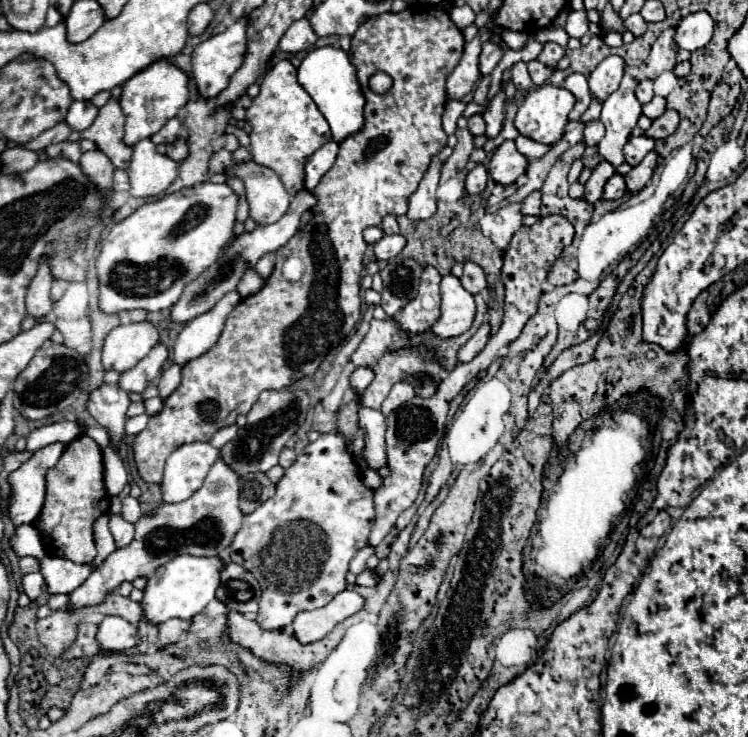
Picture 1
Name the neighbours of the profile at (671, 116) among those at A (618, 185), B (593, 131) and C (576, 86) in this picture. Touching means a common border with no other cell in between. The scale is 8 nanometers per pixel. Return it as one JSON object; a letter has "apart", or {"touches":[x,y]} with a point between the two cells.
{"A":"apart","B":"apart","C":"apart"}

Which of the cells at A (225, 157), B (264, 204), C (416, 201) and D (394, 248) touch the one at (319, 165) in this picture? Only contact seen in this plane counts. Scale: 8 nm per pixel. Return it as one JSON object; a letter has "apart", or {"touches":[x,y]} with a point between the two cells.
{"A":"apart","B":"apart","C":"apart","D":"apart"}

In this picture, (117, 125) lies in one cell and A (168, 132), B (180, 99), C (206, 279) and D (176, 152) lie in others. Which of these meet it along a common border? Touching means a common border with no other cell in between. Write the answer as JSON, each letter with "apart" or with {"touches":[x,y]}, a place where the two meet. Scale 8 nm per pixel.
{"A":"apart","B":{"touches":[124,124]},"C":"apart","D":"apart"}

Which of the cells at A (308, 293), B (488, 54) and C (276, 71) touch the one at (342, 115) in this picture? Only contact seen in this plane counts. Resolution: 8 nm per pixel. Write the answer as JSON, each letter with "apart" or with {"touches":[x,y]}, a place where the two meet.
{"A":{"touches":[361,93]},"B":"apart","C":{"touches":[315,104]}}

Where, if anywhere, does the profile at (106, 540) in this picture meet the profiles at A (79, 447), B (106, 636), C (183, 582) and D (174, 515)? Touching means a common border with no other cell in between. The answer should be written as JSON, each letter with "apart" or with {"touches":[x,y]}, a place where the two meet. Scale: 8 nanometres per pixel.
{"A":{"touches":[93,535]},"B":"apart","C":"apart","D":{"touches":[105,558]}}

